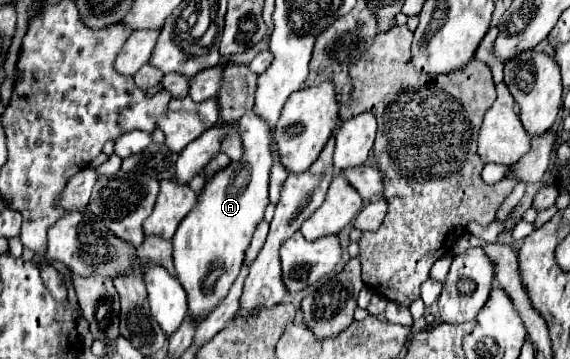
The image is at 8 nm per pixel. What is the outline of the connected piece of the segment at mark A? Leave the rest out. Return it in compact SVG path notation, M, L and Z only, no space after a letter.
M248 111L238 119L242 137L242 159L232 161L206 181L198 193L198 205L182 219L174 243L176 277L188 293L188 313L206 319L206 315L228 295L240 273L244 251L252 239L256 225L264 219L268 205L268 177L272 169L270 125L256 111Z

